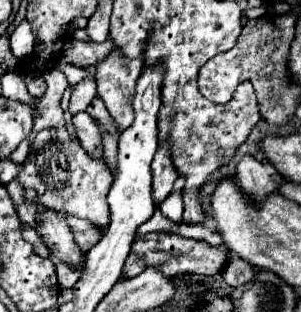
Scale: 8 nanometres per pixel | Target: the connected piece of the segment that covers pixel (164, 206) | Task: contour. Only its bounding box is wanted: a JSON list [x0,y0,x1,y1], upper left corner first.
[160,175,186,222]

